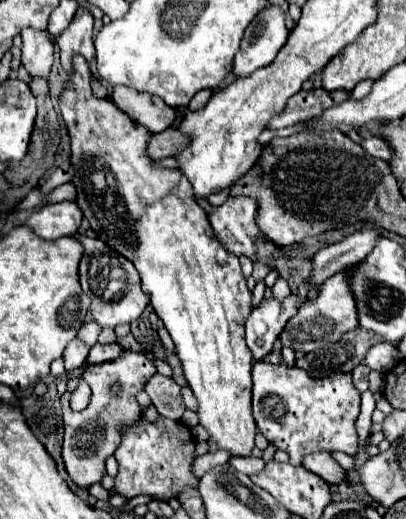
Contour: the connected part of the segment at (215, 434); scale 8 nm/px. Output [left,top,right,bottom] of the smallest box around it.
[60,55,258,457]

